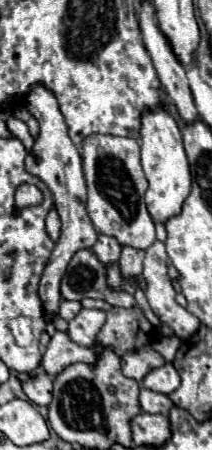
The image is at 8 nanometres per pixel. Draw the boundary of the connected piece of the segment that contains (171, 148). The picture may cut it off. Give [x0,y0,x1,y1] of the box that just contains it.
[141,107,191,223]

